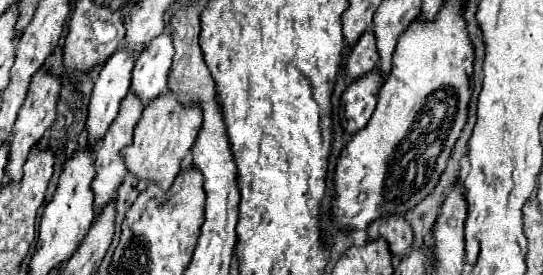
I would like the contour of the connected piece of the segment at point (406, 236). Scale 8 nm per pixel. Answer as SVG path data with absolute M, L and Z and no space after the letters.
M404 216L380 218L372 222L372 226L368 226L368 234L370 238L382 236L388 242L390 252L394 256L406 256L406 252L412 248L412 242L414 242L412 226L404 220Z

